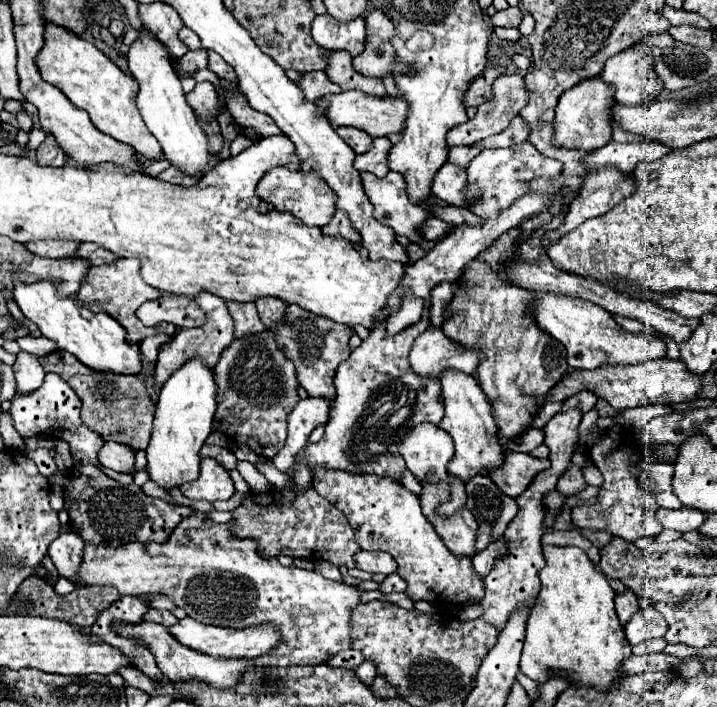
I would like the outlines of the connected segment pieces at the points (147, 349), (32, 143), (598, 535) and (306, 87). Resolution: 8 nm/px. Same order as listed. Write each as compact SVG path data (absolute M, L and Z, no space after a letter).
M155 334L155 336L149 336L141 342L141 352L143 356L149 360L149 362L157 362L157 354L159 354L159 348L167 342L169 336L163 336L163 334Z
M33 127L30 132L29 142L26 146L28 151L36 151L45 138L46 133L42 130L42 128Z
M579 530L579 532L583 532L583 536L587 536L587 540L591 540L591 544L597 548L607 546L613 538L609 532L587 532L587 530Z
M307 72L301 76L301 80L297 82L299 88L303 90L303 94L307 96L307 100L319 100L327 94L337 94L341 88L337 84L333 84L325 72Z

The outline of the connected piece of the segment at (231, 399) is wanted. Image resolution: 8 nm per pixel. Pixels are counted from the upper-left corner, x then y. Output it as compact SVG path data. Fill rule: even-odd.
M265 330L257 336L233 340L213 372L219 388L213 432L227 434L235 442L249 446L257 456L271 460L285 444L287 416L299 402L295 366L291 366L283 350L275 344L275 334Z

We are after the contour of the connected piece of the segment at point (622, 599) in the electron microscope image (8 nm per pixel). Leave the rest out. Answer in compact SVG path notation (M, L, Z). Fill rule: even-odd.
M627 588L623 594L615 596L615 608L617 608L617 616L621 624L627 624L627 620L639 610L639 598L635 596L635 592Z

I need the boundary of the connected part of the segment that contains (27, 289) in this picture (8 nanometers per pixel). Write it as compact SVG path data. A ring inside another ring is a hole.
M19 272L13 274L15 278L15 302L19 304L21 312L39 326L45 338L57 342L61 350L71 352L77 356L79 362L89 366L91 370L109 370L115 374L139 374L141 372L141 352L139 344L129 344L125 340L125 328L113 320L105 312L91 312L89 308L79 308L73 298L59 298L57 284L53 282L35 282L23 284Z

